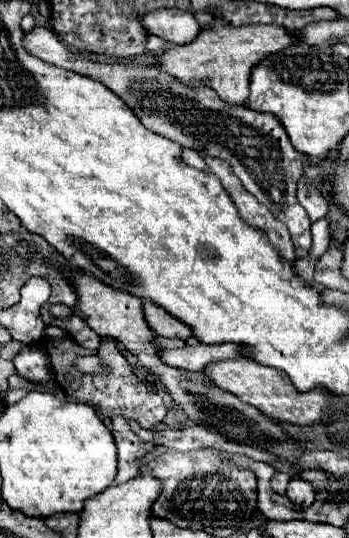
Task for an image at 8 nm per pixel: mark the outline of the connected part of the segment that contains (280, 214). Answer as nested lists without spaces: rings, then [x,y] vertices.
[[[34,26],[32,32],[24,34],[24,46],[28,52],[48,64],[74,70],[108,86],[134,110],[134,114],[148,130],[162,134],[184,148],[192,148],[204,156],[214,156],[228,162],[234,176],[240,178],[244,188],[260,204],[264,204],[274,214],[274,218],[288,226],[294,246],[310,250],[312,222],[306,216],[306,210],[296,200],[296,182],[304,174],[304,168],[310,164],[310,158],[294,150],[278,116],[270,116],[268,112],[254,112],[252,108],[246,108],[246,104],[226,104],[224,100],[218,100],[218,94],[214,94],[210,86],[180,84],[180,80],[174,80],[162,66],[122,62],[102,64],[88,60],[82,54],[74,54],[72,50],[68,50],[58,40],[56,32],[46,26]]]

